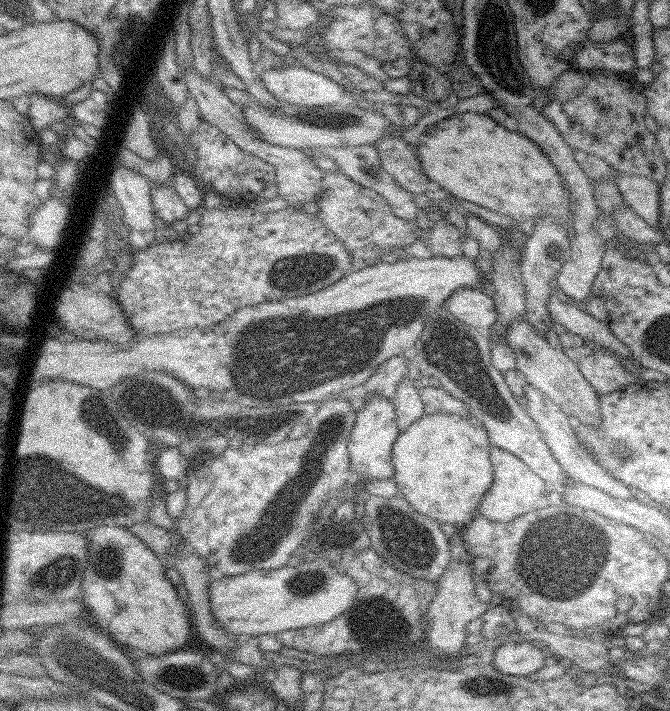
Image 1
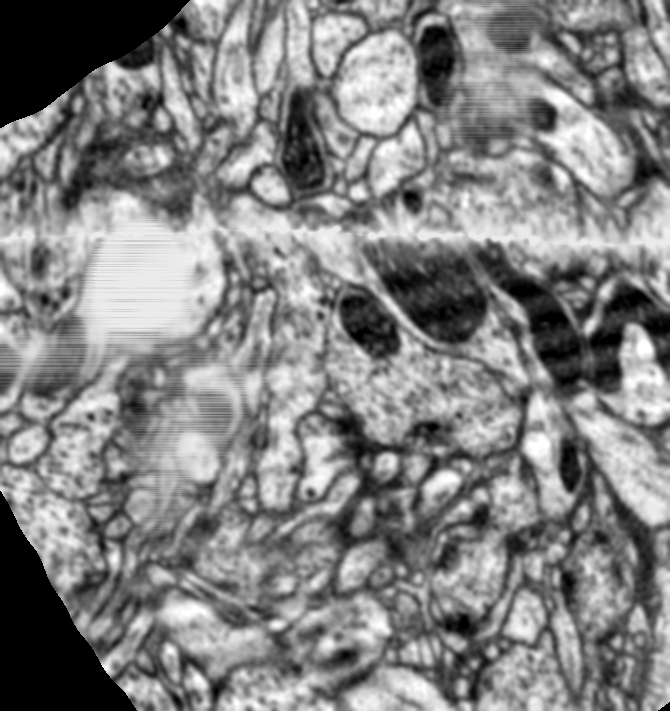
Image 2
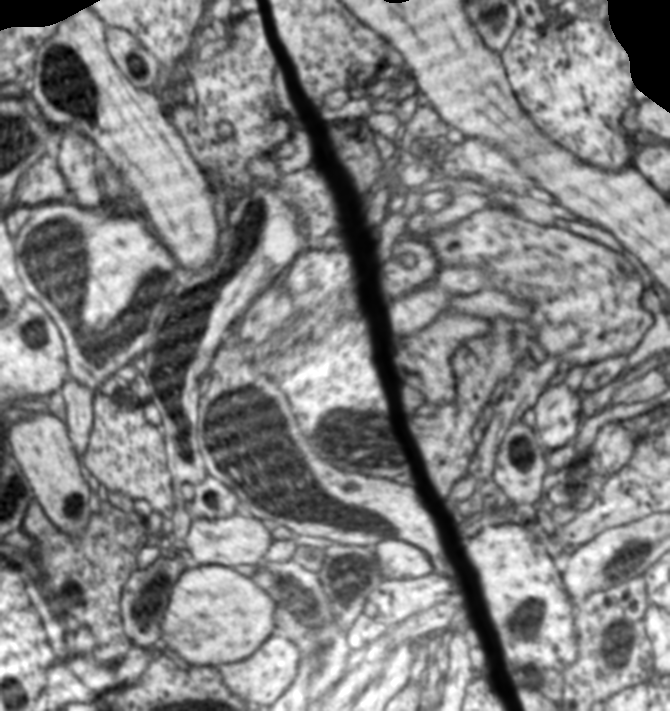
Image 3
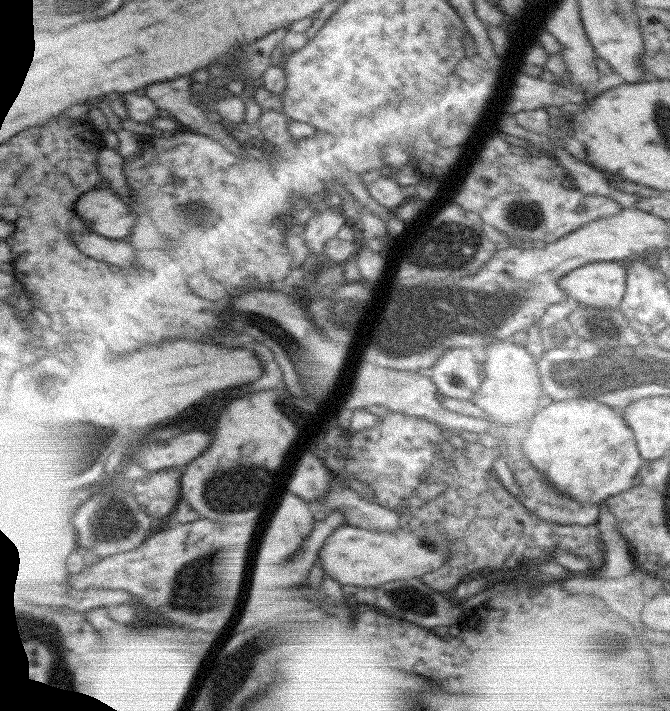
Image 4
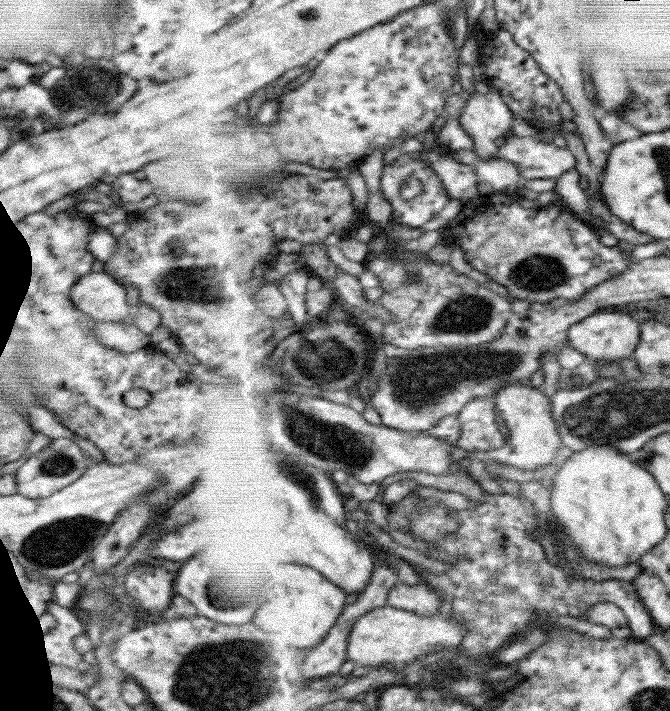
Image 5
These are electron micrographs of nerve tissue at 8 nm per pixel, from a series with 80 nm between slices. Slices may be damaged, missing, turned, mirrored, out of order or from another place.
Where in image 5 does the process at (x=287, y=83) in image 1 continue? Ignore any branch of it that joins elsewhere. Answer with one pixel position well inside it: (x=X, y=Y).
(x=484, y=118)

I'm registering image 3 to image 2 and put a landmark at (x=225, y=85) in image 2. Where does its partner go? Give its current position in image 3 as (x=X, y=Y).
(x=404, y=660)

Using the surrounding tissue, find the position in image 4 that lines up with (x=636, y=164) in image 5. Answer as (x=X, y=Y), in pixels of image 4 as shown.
(x=632, y=111)

